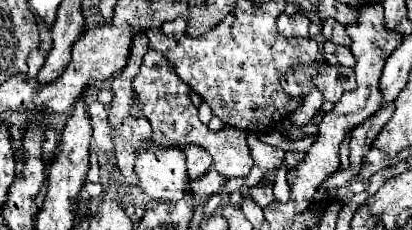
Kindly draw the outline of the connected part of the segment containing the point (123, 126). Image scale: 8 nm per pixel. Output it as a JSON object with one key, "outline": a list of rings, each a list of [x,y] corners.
{"outline":[[[137,35],[133,39],[133,47],[131,47],[131,57],[129,63],[125,65],[125,69],[113,77],[111,85],[113,85],[113,103],[111,103],[111,113],[109,113],[109,123],[111,123],[111,137],[115,141],[115,155],[117,155],[117,167],[121,171],[121,175],[125,177],[125,181],[129,185],[137,185],[137,175],[133,173],[133,165],[135,165],[135,157],[137,151],[141,147],[141,141],[149,141],[151,139],[151,125],[147,119],[133,119],[131,117],[131,107],[133,107],[133,79],[139,73],[139,65],[143,60],[143,55],[147,53],[147,39],[145,35]]]}

